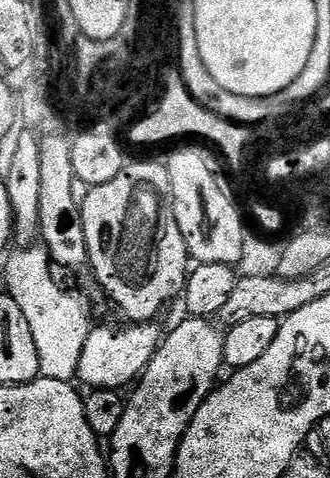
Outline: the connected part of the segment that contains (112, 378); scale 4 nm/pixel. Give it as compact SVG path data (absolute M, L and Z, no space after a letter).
M157 323L125 326L126 328L98 328L91 327L88 342L80 350L80 364L76 380L79 385L87 384L87 389L113 388L125 389L133 385L142 372L152 362L164 335L163 329L158 329Z

